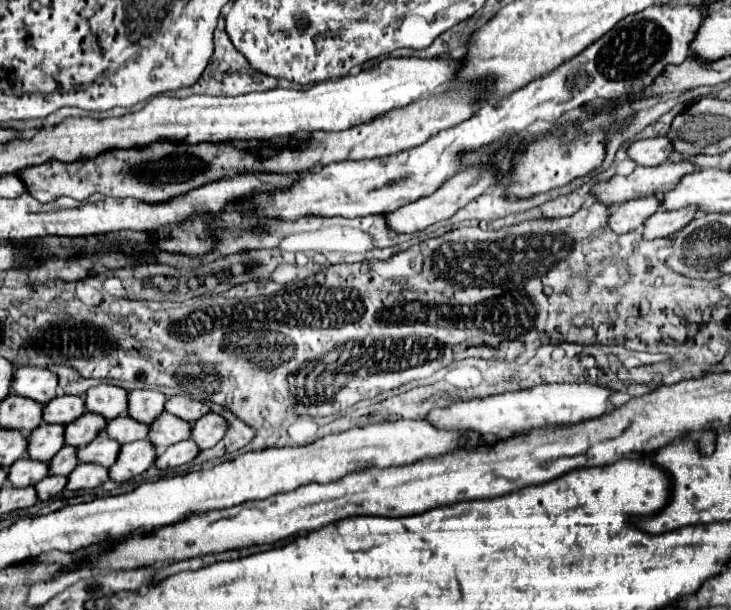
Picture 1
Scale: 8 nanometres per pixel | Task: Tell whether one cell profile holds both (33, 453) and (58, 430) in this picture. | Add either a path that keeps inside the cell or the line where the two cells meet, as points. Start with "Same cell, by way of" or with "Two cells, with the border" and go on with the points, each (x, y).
Same cell, by way of (40, 451), (53, 436)

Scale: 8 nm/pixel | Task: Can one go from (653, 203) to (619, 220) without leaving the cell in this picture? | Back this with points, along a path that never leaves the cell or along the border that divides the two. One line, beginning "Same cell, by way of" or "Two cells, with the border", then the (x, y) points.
Same cell, by way of (634, 208)

